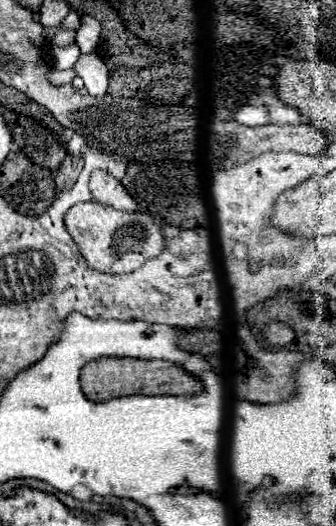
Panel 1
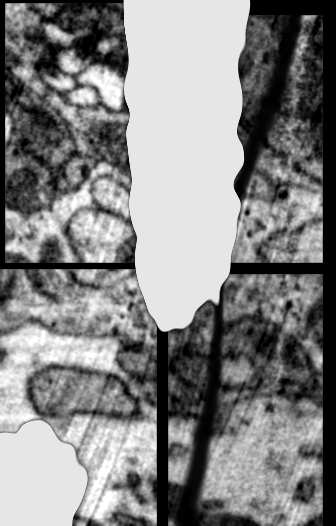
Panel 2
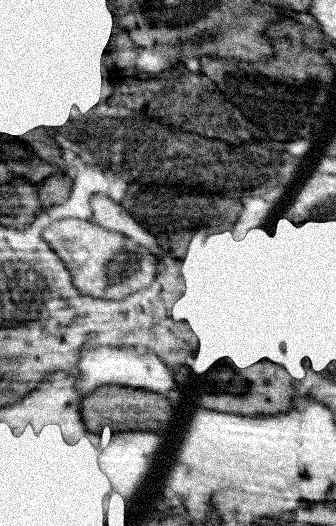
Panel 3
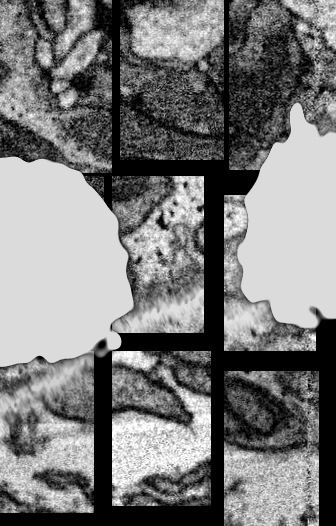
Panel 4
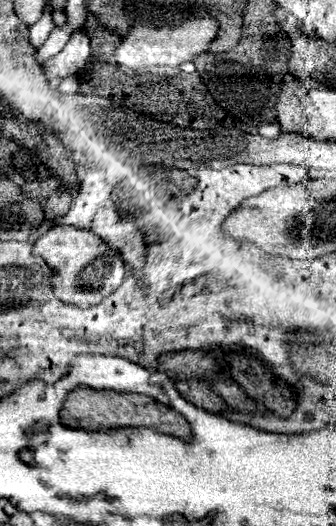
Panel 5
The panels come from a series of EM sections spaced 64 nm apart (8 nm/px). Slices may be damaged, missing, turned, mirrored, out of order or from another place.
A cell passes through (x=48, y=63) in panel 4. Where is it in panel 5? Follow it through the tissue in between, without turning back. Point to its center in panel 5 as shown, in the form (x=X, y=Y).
(x=39, y=32)

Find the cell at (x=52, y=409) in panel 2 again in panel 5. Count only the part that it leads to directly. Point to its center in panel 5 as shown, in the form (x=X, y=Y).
(x=91, y=409)

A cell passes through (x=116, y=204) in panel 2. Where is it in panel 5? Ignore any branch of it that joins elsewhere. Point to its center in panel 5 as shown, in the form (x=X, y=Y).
(x=106, y=222)

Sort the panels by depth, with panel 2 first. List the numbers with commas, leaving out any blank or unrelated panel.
2, 1, 3, 5, 4

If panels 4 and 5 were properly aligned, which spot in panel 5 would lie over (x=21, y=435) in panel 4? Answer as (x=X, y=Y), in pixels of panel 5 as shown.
(x=35, y=454)

